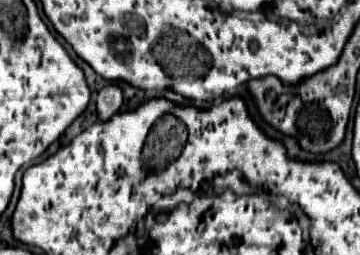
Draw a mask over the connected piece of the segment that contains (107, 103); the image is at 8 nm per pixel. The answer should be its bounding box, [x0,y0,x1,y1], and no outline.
[96,84,122,120]

